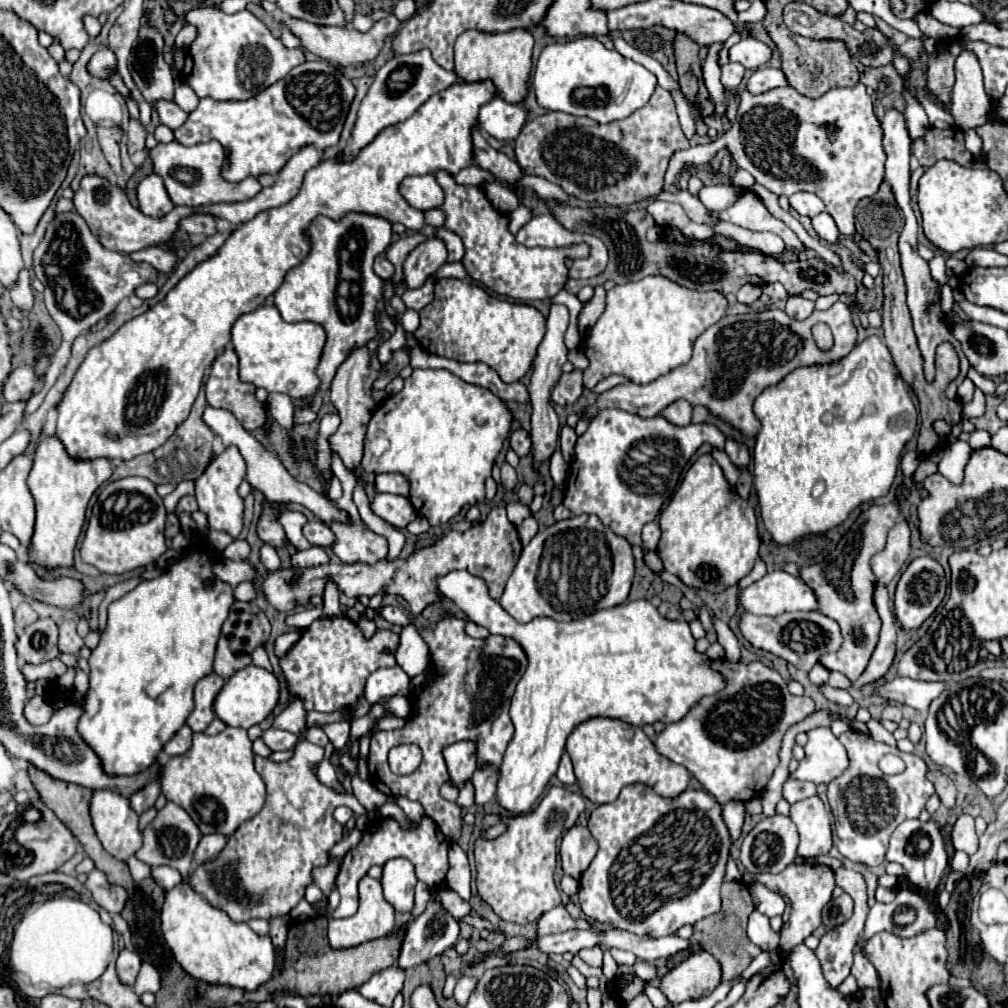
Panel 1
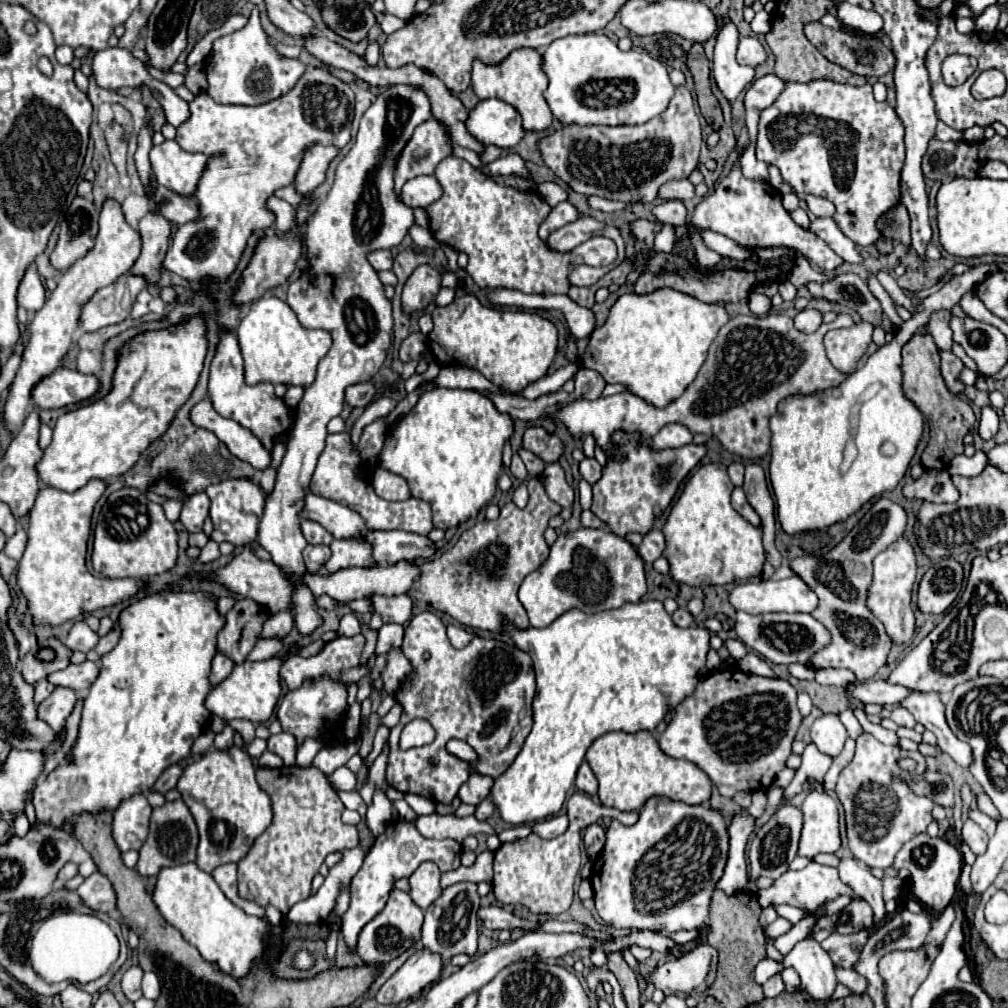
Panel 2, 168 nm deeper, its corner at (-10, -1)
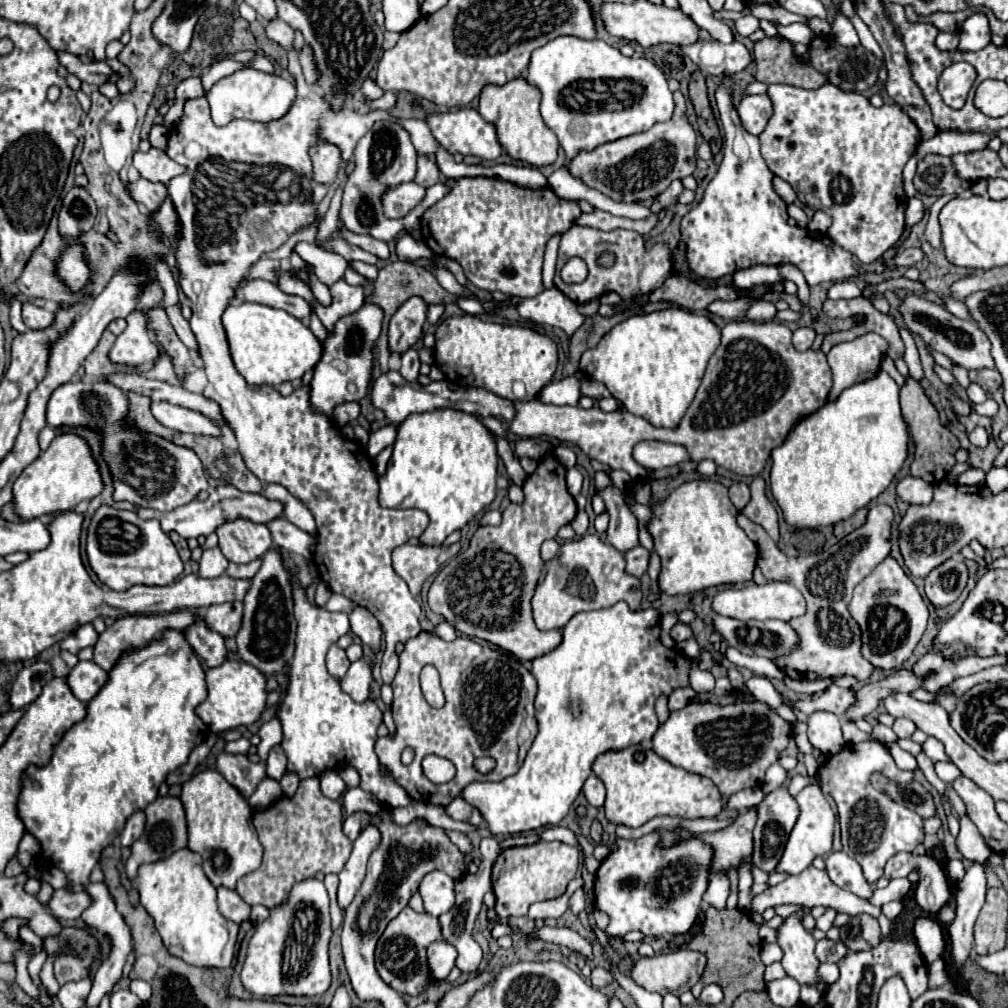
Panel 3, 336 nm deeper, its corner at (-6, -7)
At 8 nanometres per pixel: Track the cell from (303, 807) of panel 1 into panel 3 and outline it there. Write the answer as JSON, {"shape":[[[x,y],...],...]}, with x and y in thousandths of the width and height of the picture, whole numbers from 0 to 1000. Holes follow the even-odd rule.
{"shape":[[[304,772],[298,776],[294,790],[280,790],[268,802],[252,806],[252,819],[262,841],[260,859],[238,871],[234,879],[238,891],[248,899],[276,899],[294,875],[312,871],[315,865],[335,867],[349,845],[349,833],[339,825],[339,802],[319,788],[315,772]]]}

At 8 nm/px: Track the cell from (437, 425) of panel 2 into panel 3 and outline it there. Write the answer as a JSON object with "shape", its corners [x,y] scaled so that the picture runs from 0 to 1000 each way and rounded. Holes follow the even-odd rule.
{"shape":[[[448,405],[409,411],[397,421],[391,448],[385,456],[385,464],[375,474],[377,502],[421,506],[427,512],[427,520],[417,532],[417,538],[423,542],[437,542],[450,526],[460,524],[470,512],[474,512],[482,502],[486,502],[492,492],[492,464],[492,437],[488,435],[488,429],[470,411],[460,411]]]}

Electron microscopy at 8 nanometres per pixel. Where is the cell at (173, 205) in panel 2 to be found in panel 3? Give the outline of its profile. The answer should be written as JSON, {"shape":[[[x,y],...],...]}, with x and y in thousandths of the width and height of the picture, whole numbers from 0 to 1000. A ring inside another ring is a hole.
{"shape":[[[137,177],[135,181],[127,181],[125,188],[133,200],[143,202],[149,210],[155,208],[155,204],[159,204],[159,200],[163,200],[163,196],[167,194],[167,188],[163,183],[149,181],[145,177]]]}

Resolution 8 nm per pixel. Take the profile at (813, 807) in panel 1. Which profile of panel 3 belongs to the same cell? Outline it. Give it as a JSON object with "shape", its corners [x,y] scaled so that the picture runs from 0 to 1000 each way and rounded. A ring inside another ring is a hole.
{"shape":[[[806,772],[806,778],[800,780],[790,790],[790,796],[794,798],[794,810],[790,813],[788,823],[782,829],[776,851],[770,859],[770,865],[778,865],[778,867],[784,867],[784,869],[794,867],[798,861],[802,861],[810,849],[819,849],[823,845],[823,841],[825,841],[825,823],[827,823],[827,813],[829,813],[821,794],[817,792],[817,788],[815,788],[815,784],[810,776],[810,772]]]}

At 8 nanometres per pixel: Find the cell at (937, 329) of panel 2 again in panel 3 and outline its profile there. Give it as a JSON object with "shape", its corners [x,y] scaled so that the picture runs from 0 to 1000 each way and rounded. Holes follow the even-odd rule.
{"shape":[[[988,366],[962,367],[961,376],[972,381],[978,389],[988,389],[994,382],[993,372]]]}

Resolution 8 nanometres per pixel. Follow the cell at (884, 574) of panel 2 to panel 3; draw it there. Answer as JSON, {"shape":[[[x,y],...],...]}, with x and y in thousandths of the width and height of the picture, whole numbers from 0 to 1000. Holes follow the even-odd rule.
{"shape":[[[885,552],[869,562],[867,567],[847,583],[841,605],[855,627],[855,651],[867,663],[881,667],[893,665],[897,661],[897,657],[907,649],[921,619],[919,597]]]}

